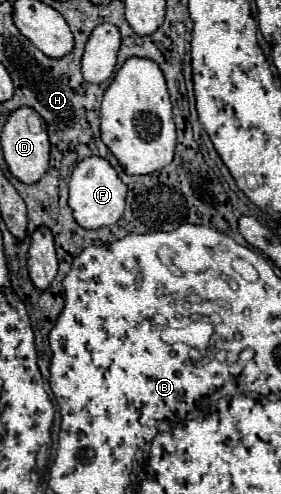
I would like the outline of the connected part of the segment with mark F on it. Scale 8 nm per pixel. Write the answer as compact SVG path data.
M88 157L80 161L70 177L70 195L68 205L72 209L72 215L76 223L84 229L100 229L114 225L122 219L124 213L124 197L126 197L126 185L120 181L114 167L104 161L102 157Z

